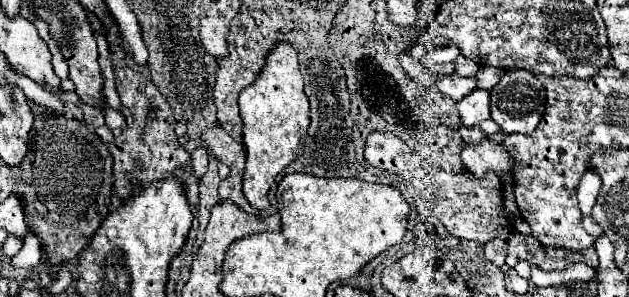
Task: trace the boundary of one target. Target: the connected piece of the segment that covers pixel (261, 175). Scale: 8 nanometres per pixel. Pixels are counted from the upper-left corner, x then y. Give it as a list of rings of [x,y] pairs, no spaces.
[[[280,42],[270,50],[270,54],[266,56],[266,64],[262,66],[262,72],[258,72],[256,80],[242,90],[238,104],[240,104],[242,122],[244,122],[242,142],[246,148],[242,192],[256,210],[264,210],[268,208],[266,194],[274,178],[292,160],[298,158],[300,140],[306,136],[306,130],[310,124],[308,98],[304,94],[304,82],[298,70],[296,50],[290,44]]]

